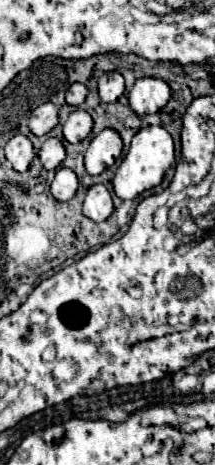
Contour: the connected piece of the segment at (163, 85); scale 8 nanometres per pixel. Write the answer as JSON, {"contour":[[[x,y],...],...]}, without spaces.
{"contour":[[[139,78],[129,92],[129,106],[135,114],[155,114],[159,112],[171,98],[171,90],[167,82],[159,78]]]}

